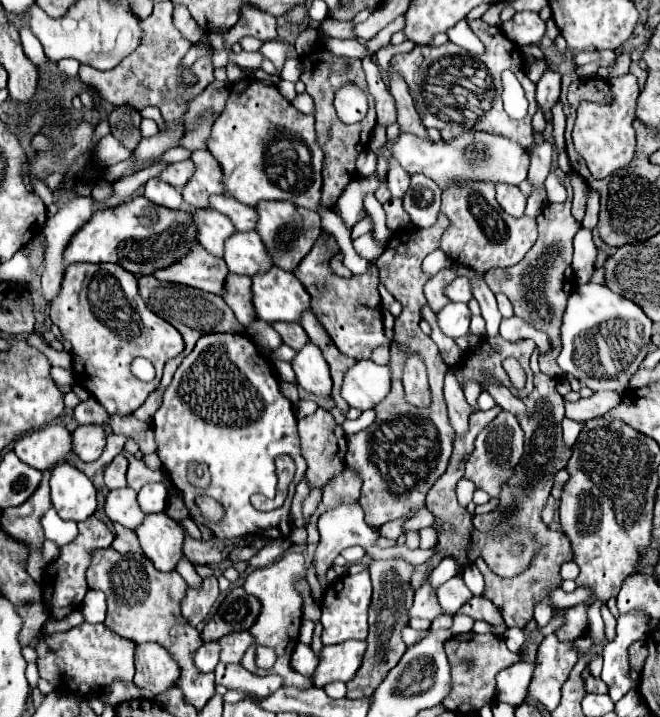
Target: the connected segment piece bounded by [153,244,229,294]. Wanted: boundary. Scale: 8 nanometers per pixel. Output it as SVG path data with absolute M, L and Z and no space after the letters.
M195 244L181 260L153 272L153 276L163 282L187 284L205 292L221 294L227 272L223 258L213 256L211 252L205 252L201 244Z

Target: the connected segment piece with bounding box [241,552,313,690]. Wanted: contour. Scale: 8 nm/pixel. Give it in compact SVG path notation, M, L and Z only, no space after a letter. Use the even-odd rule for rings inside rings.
M289 552L283 558L279 558L277 562L273 562L271 566L253 570L245 578L245 584L243 584L243 588L249 594L259 598L261 614L255 620L255 624L251 626L251 630L249 630L251 636L255 638L255 644L251 648L247 648L247 652L245 652L243 660L241 660L241 666L247 668L249 672L257 674L257 676L277 674L277 676L283 678L283 686L295 686L299 690L309 690L313 686L307 676L295 672L293 666L291 666L291 654L293 654L293 650L295 650L295 646L299 642L299 628L301 628L301 616L303 616L303 596L295 588L295 582L299 578L305 578L305 572L307 572L307 564L305 564L303 554ZM259 644L261 646L269 646L269 648L273 648L277 652L277 662L275 662L273 670L257 668L257 664L255 664L255 646L259 646Z

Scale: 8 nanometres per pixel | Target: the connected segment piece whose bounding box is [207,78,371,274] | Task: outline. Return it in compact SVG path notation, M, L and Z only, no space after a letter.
M243 78L241 82L231 84L225 110L211 128L207 150L223 170L221 182L227 196L233 196L247 206L255 206L259 200L291 200L293 204L317 210L323 216L323 228L339 242L339 248L345 254L345 266L353 274L369 272L371 262L355 252L351 232L343 226L341 218L331 210L323 212L323 208L319 208L323 150L317 144L313 124L313 116L291 106L291 102L279 94L277 86L267 86L255 78Z

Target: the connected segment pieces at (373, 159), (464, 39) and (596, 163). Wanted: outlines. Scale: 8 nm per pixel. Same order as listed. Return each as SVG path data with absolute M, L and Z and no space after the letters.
M365 150L357 156L357 172L361 176L369 176L373 174L377 168L377 156L371 152L371 150Z
M461 20L459 24L455 24L455 28L453 28L451 32L447 32L447 36L449 36L449 40L451 40L453 44L469 50L471 54L477 54L477 56L483 54L483 44L481 44L479 38L471 32L471 28L469 28L469 24L467 24L465 20Z
M623 74L615 76L609 80L611 92L613 92L613 102L611 104L591 104L583 102L577 110L577 120L573 128L573 144L575 150L585 158L591 174L595 178L607 178L619 168L627 168L635 156L637 156L637 146L635 146L635 128L633 122L637 120L637 78L633 74Z

